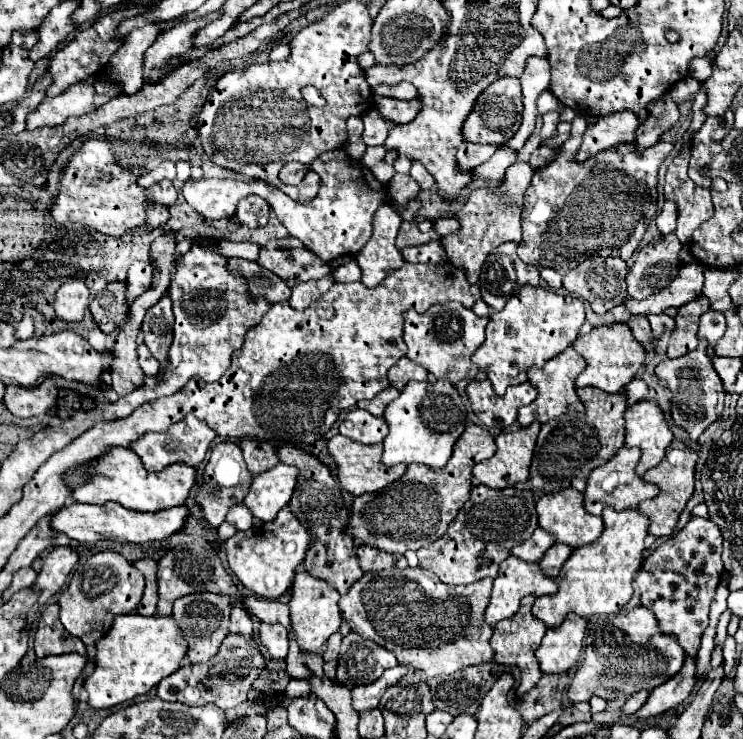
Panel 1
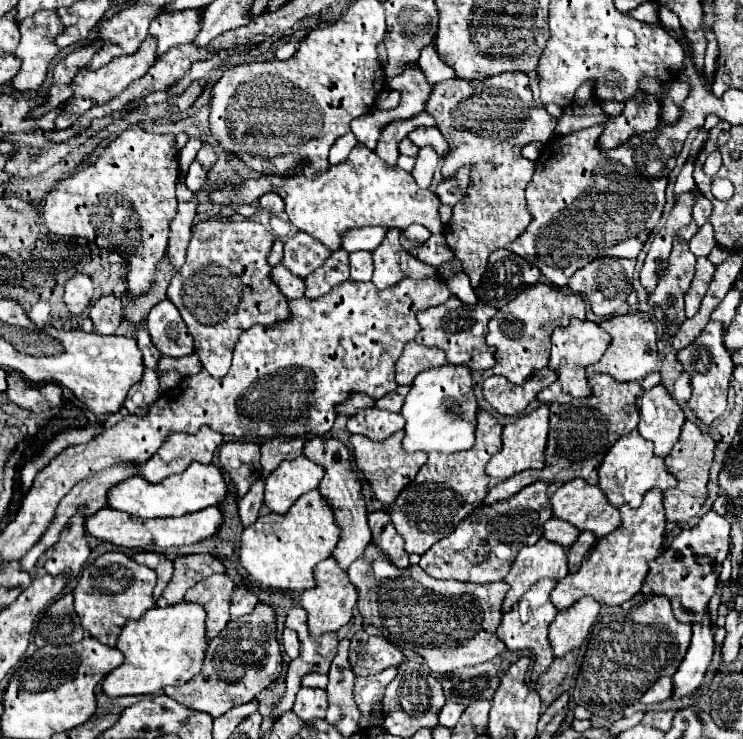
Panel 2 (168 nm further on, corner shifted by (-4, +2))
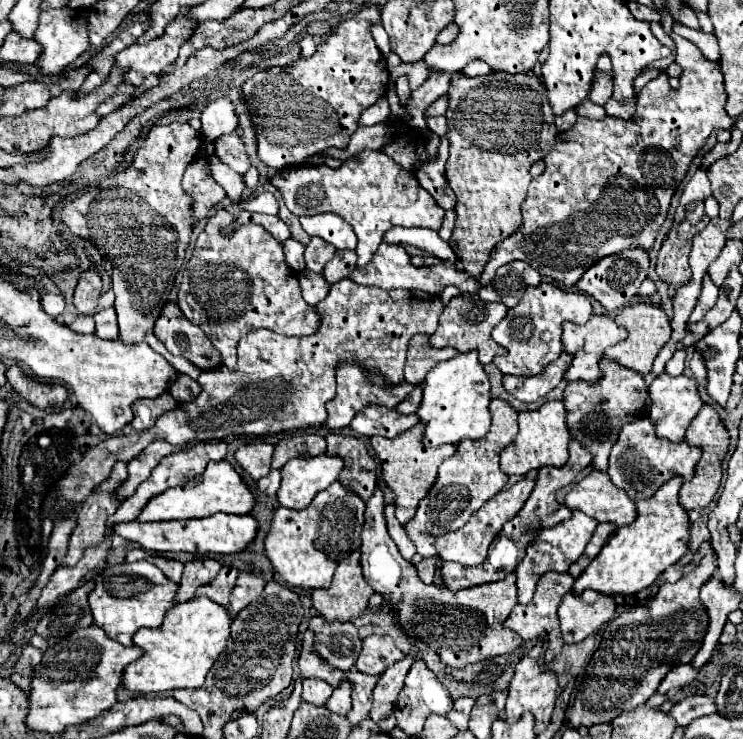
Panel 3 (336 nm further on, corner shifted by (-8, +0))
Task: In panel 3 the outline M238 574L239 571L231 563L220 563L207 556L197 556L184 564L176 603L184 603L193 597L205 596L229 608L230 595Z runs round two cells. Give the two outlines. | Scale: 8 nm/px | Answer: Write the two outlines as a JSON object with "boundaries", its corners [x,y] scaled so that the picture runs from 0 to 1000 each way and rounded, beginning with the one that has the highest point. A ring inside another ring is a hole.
{"boundaries":[[[[265,752],[248,763],[245,782],[237,805],[237,816],[248,816],[264,808],[265,796],[284,788],[300,762],[287,755]]],[[[300,762],[292,779],[284,788],[265,796],[264,808],[284,809],[292,817],[308,823],[310,805],[316,794],[322,773],[311,762]]]]}

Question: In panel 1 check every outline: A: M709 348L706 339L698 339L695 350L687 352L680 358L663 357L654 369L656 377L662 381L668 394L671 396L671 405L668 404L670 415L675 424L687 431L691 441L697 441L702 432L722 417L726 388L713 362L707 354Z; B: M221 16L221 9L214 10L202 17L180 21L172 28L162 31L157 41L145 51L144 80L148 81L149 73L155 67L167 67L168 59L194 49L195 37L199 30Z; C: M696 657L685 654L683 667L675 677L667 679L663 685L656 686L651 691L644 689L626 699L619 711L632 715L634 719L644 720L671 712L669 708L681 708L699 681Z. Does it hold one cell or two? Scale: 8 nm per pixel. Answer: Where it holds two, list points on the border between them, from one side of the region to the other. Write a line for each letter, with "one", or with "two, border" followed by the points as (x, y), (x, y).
A: one
B: one
C: two, border (650, 691), (639, 709), (632, 715)

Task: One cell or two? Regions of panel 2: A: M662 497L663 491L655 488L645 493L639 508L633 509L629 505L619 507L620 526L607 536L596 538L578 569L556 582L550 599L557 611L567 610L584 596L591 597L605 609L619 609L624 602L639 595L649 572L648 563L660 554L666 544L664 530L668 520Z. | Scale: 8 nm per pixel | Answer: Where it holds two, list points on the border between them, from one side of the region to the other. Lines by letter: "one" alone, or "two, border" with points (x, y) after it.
A: one

